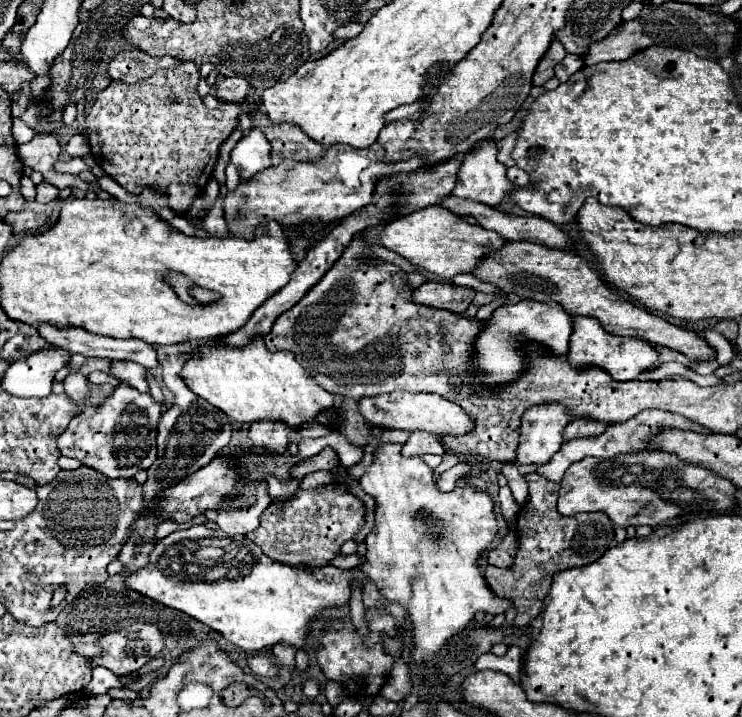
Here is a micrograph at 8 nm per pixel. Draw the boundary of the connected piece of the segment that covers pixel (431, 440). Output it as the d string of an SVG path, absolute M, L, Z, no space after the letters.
M414 430L410 432L410 438L402 446L402 456L420 456L420 454L444 454L444 446L440 444L438 436L424 432L424 430Z

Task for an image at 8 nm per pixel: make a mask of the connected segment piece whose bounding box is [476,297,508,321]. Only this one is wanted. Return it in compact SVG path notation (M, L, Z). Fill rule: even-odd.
M507 297L499 298L498 300L494 300L491 303L480 307L476 314L476 319L480 321L488 320L493 312L507 302Z

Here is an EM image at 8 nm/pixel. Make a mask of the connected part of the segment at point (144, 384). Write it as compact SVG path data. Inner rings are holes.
M110 360L110 374L122 382L128 384L132 388L136 388L138 392L148 392L148 370L142 368L136 362L128 362L128 360Z

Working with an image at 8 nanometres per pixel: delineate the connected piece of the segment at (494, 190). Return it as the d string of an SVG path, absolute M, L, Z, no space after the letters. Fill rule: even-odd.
M488 144L488 148L472 152L472 156L464 160L464 168L460 168L452 194L488 206L498 206L506 196L510 196L514 184L506 178L506 166L496 160L496 152L496 144Z

